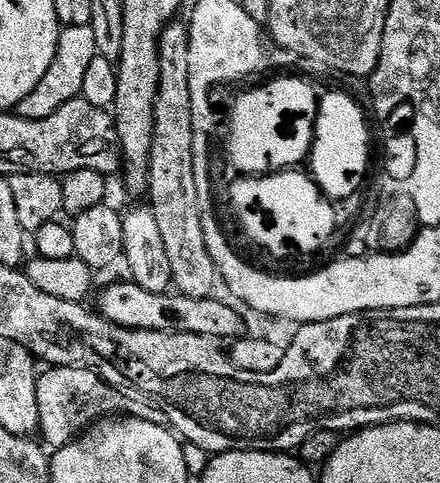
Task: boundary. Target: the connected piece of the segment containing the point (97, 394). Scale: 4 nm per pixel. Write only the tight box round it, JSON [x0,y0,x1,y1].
[36,367,170,449]

